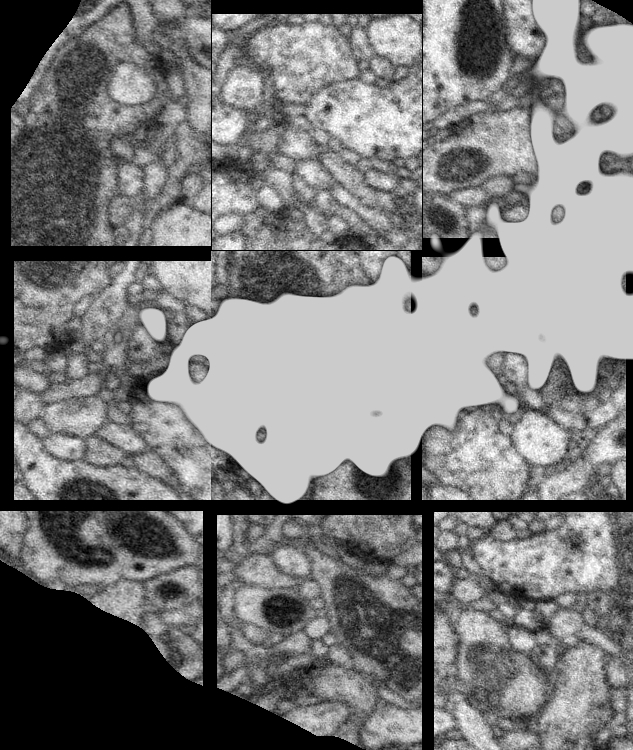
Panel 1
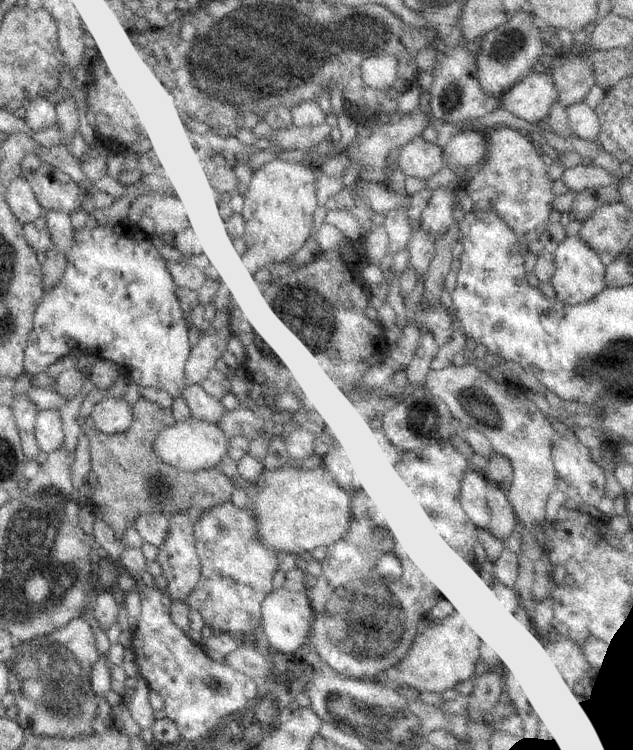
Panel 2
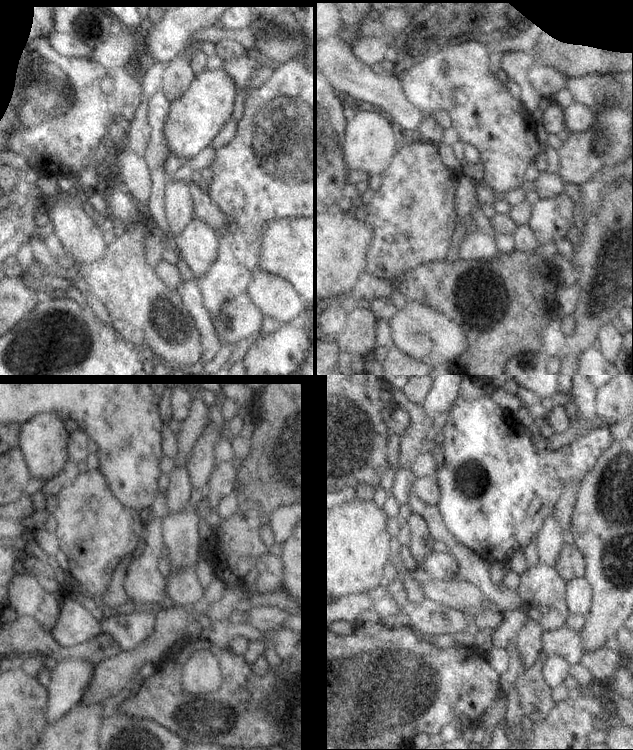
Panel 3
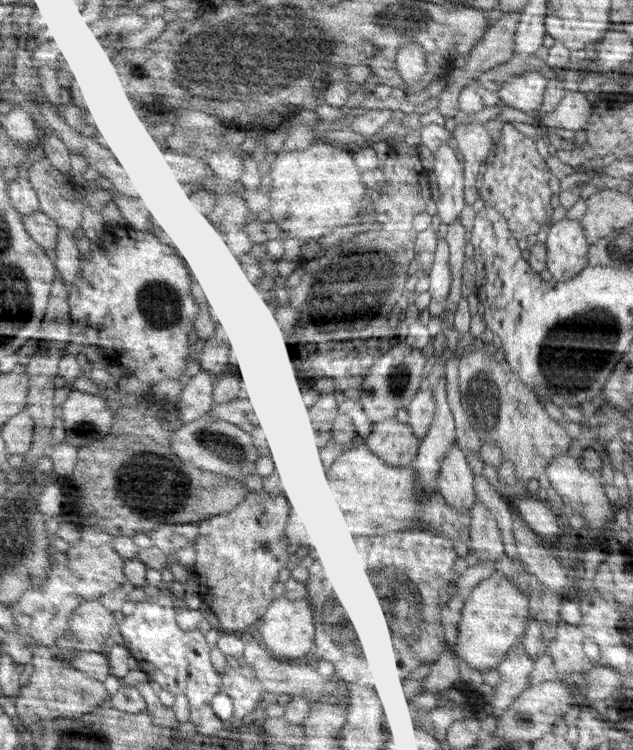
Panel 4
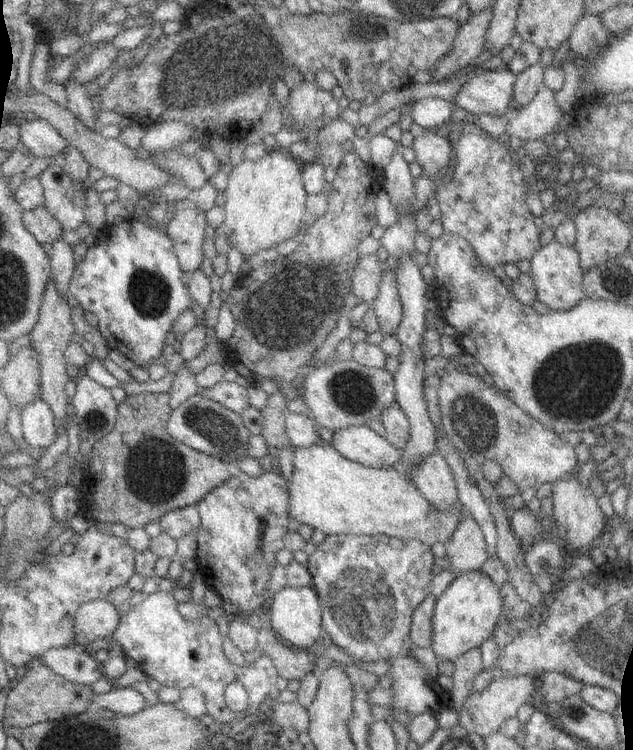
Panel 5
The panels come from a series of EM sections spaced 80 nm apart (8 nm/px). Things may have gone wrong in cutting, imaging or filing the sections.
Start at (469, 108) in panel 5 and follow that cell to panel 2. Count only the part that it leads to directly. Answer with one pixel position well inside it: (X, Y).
(532, 96)

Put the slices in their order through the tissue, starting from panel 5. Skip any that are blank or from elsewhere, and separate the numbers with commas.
5, 4, 3, 1, 2

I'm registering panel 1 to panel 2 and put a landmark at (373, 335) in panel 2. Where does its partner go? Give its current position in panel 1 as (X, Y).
(348, 244)

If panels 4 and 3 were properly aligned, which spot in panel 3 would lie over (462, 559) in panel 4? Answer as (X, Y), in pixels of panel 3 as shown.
(210, 182)

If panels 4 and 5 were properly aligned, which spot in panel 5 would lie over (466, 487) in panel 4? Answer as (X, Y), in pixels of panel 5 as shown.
(458, 498)

